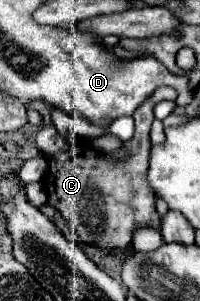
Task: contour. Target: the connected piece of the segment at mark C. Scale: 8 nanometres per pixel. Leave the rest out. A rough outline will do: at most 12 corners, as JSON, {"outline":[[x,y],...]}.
{"outline":[[158,88],[134,112],[126,162],[48,156],[48,204],[80,242],[126,248],[160,228],[146,180]]}

